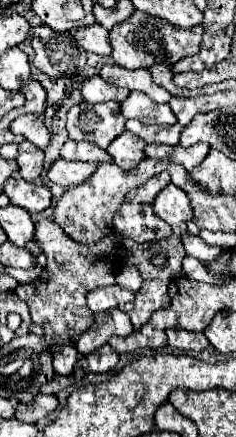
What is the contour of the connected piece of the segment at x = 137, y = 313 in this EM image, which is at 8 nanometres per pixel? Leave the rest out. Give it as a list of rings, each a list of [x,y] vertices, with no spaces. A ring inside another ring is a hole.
[[[143,281],[143,287],[135,293],[135,301],[121,303],[119,309],[131,317],[135,331],[139,331],[149,317],[169,305],[169,293],[165,281]]]

